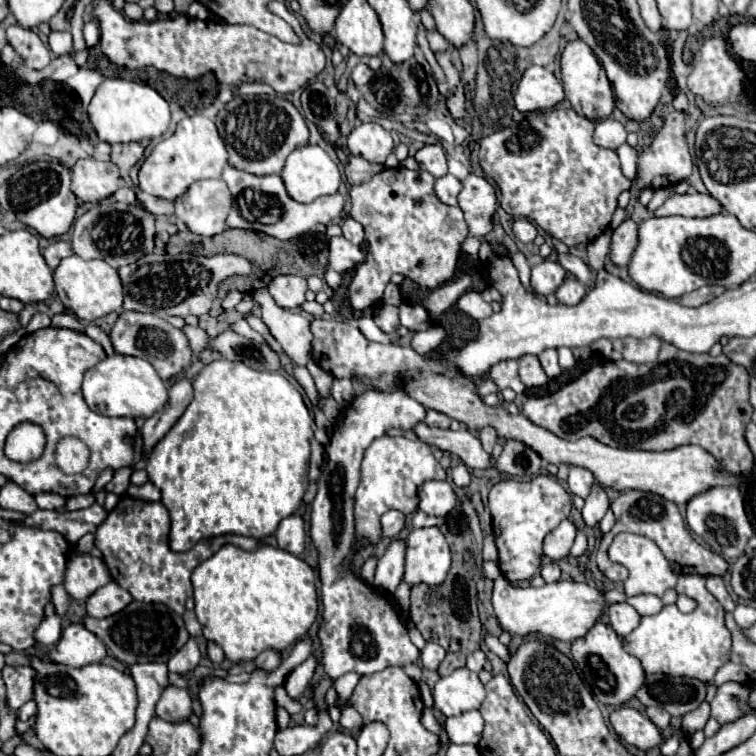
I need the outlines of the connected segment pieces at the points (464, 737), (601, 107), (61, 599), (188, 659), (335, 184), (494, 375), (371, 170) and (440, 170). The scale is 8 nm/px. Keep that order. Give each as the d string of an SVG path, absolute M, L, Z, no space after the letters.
M477 710L447 718L447 734L453 744L479 744L483 732L483 718Z
M573 40L565 46L565 50L561 54L561 82L563 82L563 88L565 88L567 100L571 102L573 110L579 116L585 116L585 118L595 120L595 122L607 120L611 116L611 112L615 108L611 84L605 76L603 66L595 58L593 50L583 40Z
M55 586L55 588L53 588L53 604L55 604L57 614L65 614L65 612L69 610L71 598L69 598L69 594L65 592L63 586Z
M189 638L189 642L175 656L171 656L167 666L169 666L169 672L183 674L187 670L193 670L199 664L199 660L201 660L199 646L197 646L197 642L193 638Z
M313 144L297 148L289 154L281 178L287 194L303 204L313 202L319 196L335 194L341 184L339 166L323 148Z
M503 360L503 362L497 362L491 370L489 370L489 378L493 382L497 382L499 390L505 390L505 388L513 388L517 394L521 394L525 390L523 382L519 380L519 374L517 374L517 362L515 360Z
M349 156L349 164L345 166L345 174L347 174L349 184L361 184L361 182L369 180L373 174L381 172L381 170L383 170L383 166L369 164L367 160L355 158L355 156Z
M431 144L431 146L423 146L417 154L415 160L419 162L421 170L427 170L429 174L433 174L435 178L441 178L447 174L447 160L445 160L445 150L443 146Z

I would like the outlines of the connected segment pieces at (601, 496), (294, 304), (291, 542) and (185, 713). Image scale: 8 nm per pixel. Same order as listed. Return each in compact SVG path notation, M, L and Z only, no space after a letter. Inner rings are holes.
M595 484L595 486L593 486L593 492L589 494L589 498L585 500L585 506L583 506L583 510L581 510L583 522L585 522L587 526L597 526L599 520L605 516L607 508L609 508L607 494L605 494L605 490L603 490L599 484Z
M277 276L267 286L275 304L281 308L299 308L305 302L307 280L299 276Z
M289 516L285 520L281 520L277 532L277 542L279 548L299 556L305 548L305 528L303 528L303 520L299 516Z
M167 686L161 694L161 700L157 702L157 716L169 722L177 720L189 720L193 708L191 708L191 696L177 688L177 686Z

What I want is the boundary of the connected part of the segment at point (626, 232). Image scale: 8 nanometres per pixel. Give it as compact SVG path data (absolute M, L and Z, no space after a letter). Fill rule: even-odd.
M627 218L621 226L613 230L611 246L609 246L611 262L615 266L627 266L635 246L637 246L637 224L631 218Z

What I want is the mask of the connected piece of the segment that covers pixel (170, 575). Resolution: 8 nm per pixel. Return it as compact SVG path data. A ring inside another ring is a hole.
M123 494L119 504L107 514L105 522L95 532L95 546L103 554L111 578L131 592L135 600L165 604L177 614L185 612L185 600L193 594L191 574L209 556L213 556L221 546L235 544L243 550L255 550L259 542L255 538L227 534L217 538L207 538L197 542L187 552L173 552L169 548L169 512L161 502L145 502Z

